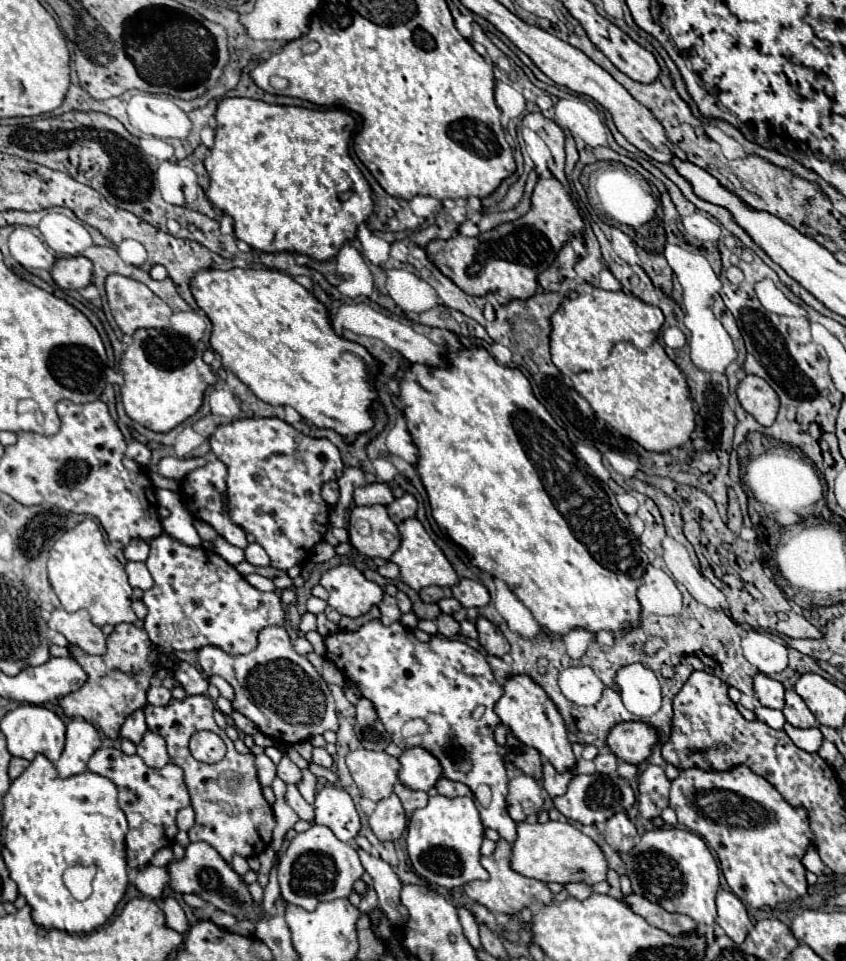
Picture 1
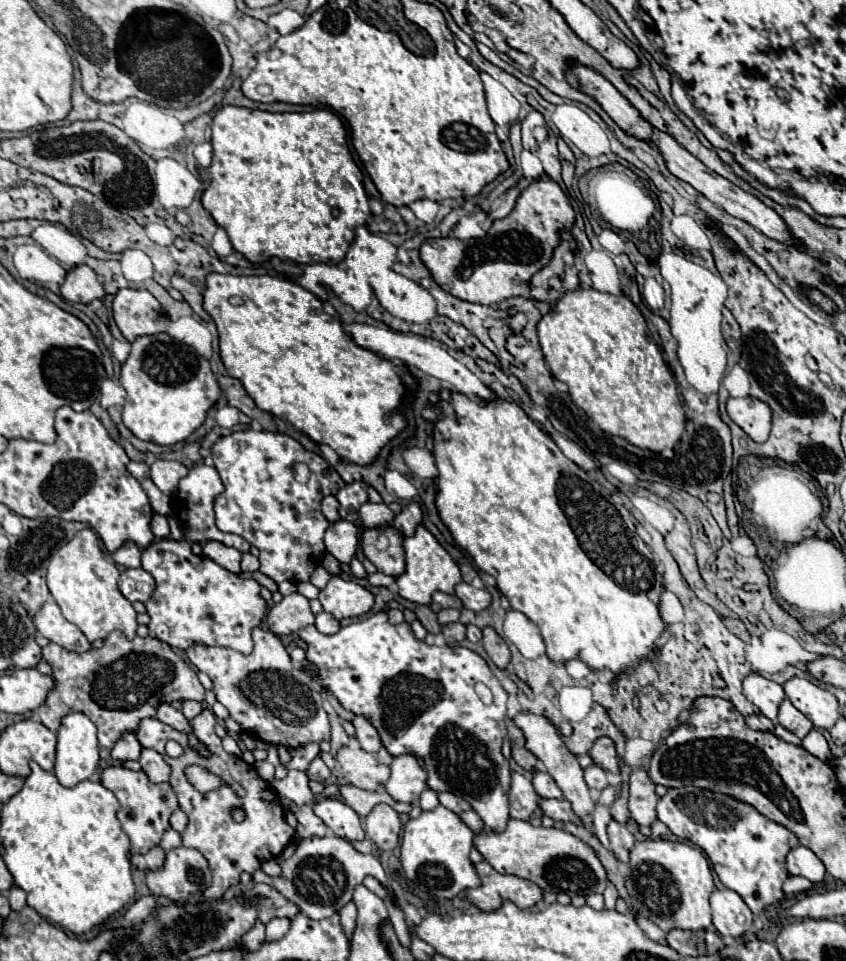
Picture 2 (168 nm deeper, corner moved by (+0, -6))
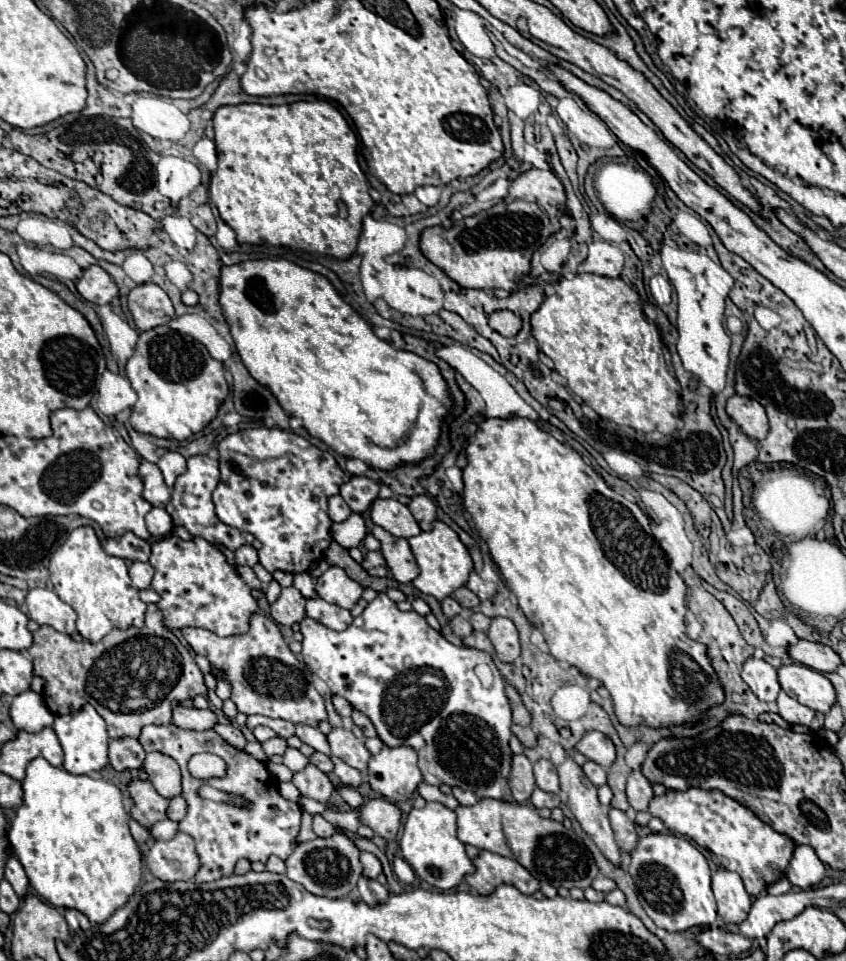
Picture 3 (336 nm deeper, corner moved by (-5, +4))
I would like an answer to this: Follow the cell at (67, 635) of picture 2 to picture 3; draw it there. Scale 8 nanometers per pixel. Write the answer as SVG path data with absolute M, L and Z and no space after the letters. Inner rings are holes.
M34 587L26 595L28 617L38 625L52 625L56 631L72 635L76 631L76 613L50 589Z

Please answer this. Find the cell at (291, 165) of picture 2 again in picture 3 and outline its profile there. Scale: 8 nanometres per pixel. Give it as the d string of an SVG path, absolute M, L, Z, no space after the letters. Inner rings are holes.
M298 101L280 107L272 105L258 105L258 103L246 103L246 105L224 105L214 113L214 143L218 154L218 166L216 173L212 173L210 179L210 201L218 207L220 219L230 225L236 231L236 241L242 243L270 243L270 245L286 245L286 247L300 247L308 253L322 253L322 255L332 255L336 259L350 259L356 251L358 237L360 237L360 227L362 227L362 217L372 209L374 201L368 193L368 181L356 161L356 135L348 127L346 119L342 113L332 107L328 101Z

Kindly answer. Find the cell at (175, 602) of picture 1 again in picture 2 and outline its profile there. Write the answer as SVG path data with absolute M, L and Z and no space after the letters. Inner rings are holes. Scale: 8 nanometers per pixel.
M157 539L143 549L143 569L155 579L155 591L145 603L151 617L149 637L165 641L173 649L191 645L221 645L249 655L251 631L261 627L267 615L267 601L261 597L261 585L243 579L217 565L213 559L193 555L187 541Z

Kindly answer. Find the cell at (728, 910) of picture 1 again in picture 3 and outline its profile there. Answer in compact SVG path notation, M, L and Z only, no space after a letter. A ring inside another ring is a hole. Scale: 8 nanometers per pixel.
M718 869L712 875L712 891L714 891L716 903L718 903L718 915L726 923L736 925L738 921L746 919L746 913L750 911L752 899L746 893L738 873Z

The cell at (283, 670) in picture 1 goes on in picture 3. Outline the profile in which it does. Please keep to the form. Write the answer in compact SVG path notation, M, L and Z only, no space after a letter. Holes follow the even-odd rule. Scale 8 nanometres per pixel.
M254 613L250 617L250 629L242 635L218 637L206 629L182 629L182 635L194 653L208 657L214 667L224 669L232 683L232 701L240 713L256 713L270 719L286 719L312 727L318 727L318 723L326 719L324 699L308 681L306 665L288 649L280 629L270 617Z

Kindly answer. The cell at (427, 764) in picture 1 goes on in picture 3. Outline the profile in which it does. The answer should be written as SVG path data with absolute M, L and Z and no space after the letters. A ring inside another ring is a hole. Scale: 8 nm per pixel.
M382 747L380 753L372 755L368 761L368 783L370 787L384 799L398 803L412 797L418 783L422 781L422 773L418 769L418 757L410 747Z

